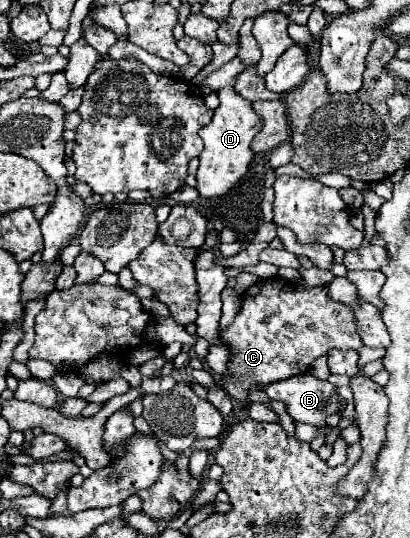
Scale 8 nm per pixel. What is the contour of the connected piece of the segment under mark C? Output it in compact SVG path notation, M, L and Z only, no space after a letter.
M281 277L257 281L245 291L241 309L235 321L227 329L223 329L221 339L231 349L231 357L227 363L227 373L217 375L217 381L229 393L229 397L237 399L245 409L251 405L249 401L251 389L261 389L267 383L275 383L275 381L283 381L293 375L301 375L303 371L309 371L311 363L319 355L325 355L331 349L355 349L355 351L361 349L361 337L357 333L353 311L341 303L329 301L325 285L311 287L311 289L297 289L295 285L291 285L289 281Z

